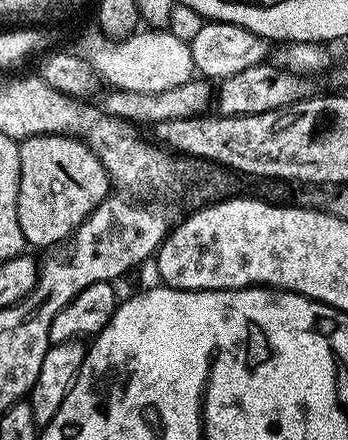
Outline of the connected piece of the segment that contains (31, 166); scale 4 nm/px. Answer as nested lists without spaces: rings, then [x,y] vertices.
[[[32,136],[20,145],[19,230],[23,230],[26,245],[52,249],[68,241],[95,206],[110,195],[111,181],[99,158],[78,137]]]

